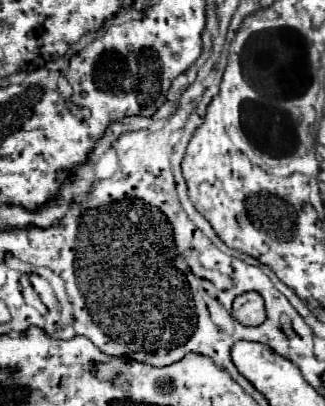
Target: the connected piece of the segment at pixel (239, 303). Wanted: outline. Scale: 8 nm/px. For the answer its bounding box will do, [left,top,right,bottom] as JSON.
[233,291,265,327]

